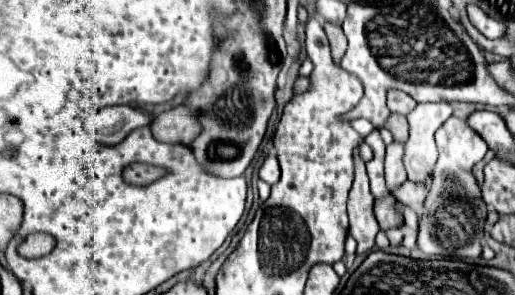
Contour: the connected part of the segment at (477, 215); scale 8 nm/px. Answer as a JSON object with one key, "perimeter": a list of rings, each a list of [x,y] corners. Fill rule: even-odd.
{"perimeter":[[[450,117],[436,133],[436,145],[438,145],[438,161],[434,167],[432,177],[436,179],[436,183],[432,183],[432,189],[428,191],[426,197],[426,205],[424,205],[424,213],[420,215],[420,227],[418,227],[418,249],[428,253],[430,257],[456,257],[456,259],[478,259],[482,255],[482,237],[484,237],[484,221],[488,215],[486,203],[482,201],[480,195],[480,187],[472,175],[472,167],[474,163],[478,163],[480,159],[484,159],[488,145],[486,141],[472,131],[464,119],[456,119]]]}

